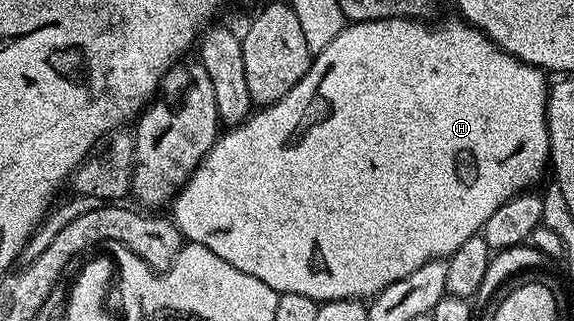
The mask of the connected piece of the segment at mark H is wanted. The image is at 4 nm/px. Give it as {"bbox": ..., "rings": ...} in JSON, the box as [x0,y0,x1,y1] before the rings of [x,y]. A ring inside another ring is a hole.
{"bbox":[172,17,550,303],"rings":[[[393,17],[392,19],[355,21],[347,24],[346,28],[340,31],[340,35],[336,35],[336,39],[332,39],[332,43],[328,43],[328,47],[324,47],[316,54],[311,60],[310,70],[304,75],[304,79],[300,79],[300,83],[296,83],[296,87],[292,87],[292,91],[288,91],[288,95],[284,95],[284,99],[280,99],[275,105],[262,107],[251,112],[250,116],[241,125],[227,128],[219,136],[218,142],[210,148],[206,158],[198,164],[198,170],[186,181],[186,184],[182,186],[182,192],[172,202],[172,210],[174,209],[172,220],[175,227],[182,233],[183,238],[191,245],[208,247],[208,251],[220,255],[220,259],[224,259],[224,263],[232,263],[232,267],[244,271],[244,275],[252,275],[256,279],[268,283],[268,287],[275,289],[278,294],[308,295],[308,299],[321,303],[324,301],[339,301],[340,299],[373,299],[378,294],[383,293],[392,283],[404,279],[404,275],[412,275],[412,271],[416,271],[416,267],[424,267],[424,263],[429,261],[448,259],[463,243],[468,243],[468,239],[479,236],[484,223],[488,223],[488,219],[492,219],[496,207],[508,203],[508,199],[512,199],[520,193],[527,192],[541,179],[542,172],[545,169],[547,172],[550,159],[550,136],[548,135],[548,123],[546,122],[548,80],[546,81],[547,74],[543,70],[536,68],[535,65],[529,65],[520,59],[516,59],[511,53],[504,52],[499,45],[494,44],[475,25],[470,25],[461,19],[453,20],[442,21],[439,25],[426,25],[430,23],[422,19]]]}

